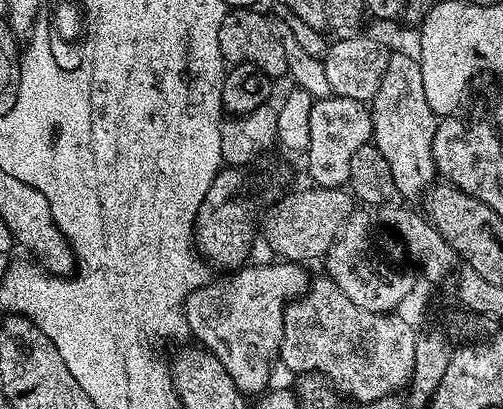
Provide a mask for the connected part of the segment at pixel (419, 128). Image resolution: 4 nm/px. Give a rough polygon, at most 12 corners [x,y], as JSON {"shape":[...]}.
{"shape":[[389,54],[372,138],[405,199],[438,172],[419,58]]}

